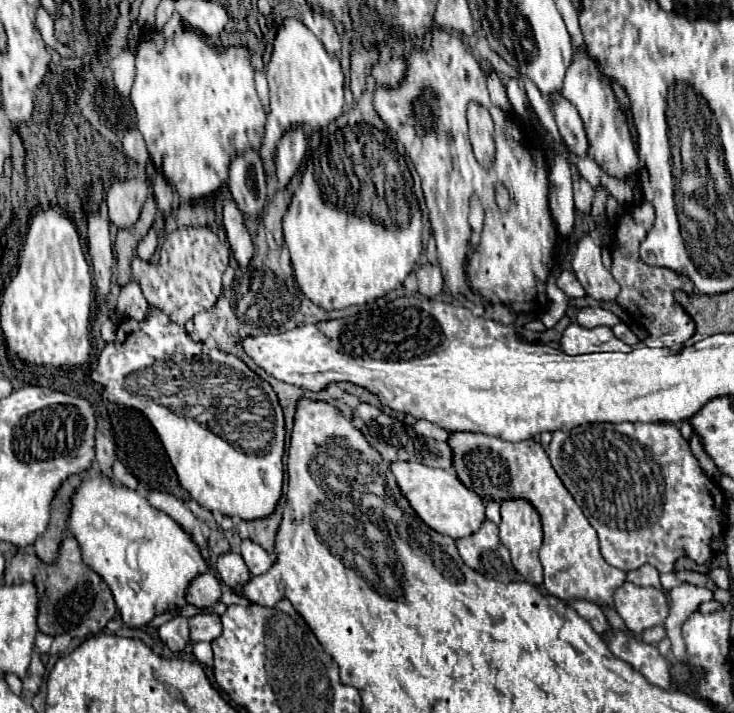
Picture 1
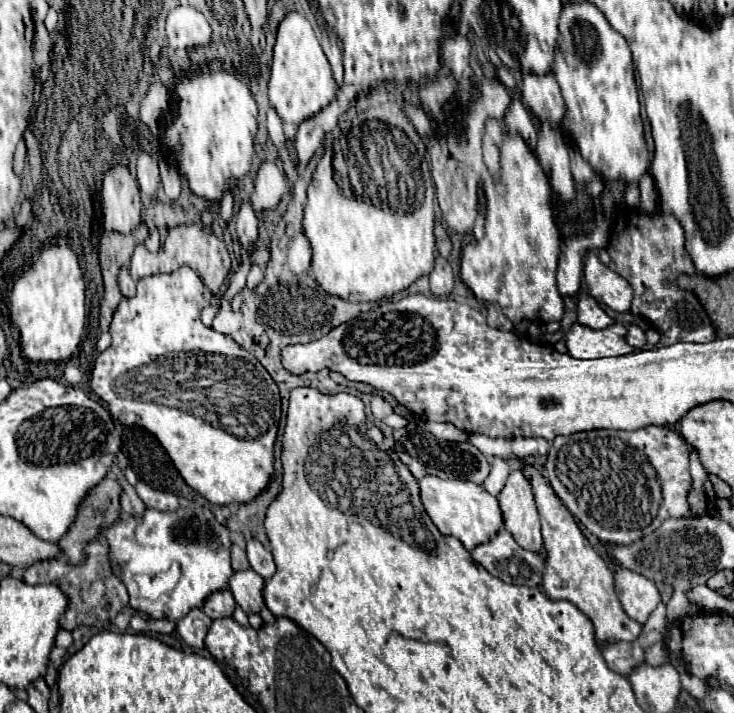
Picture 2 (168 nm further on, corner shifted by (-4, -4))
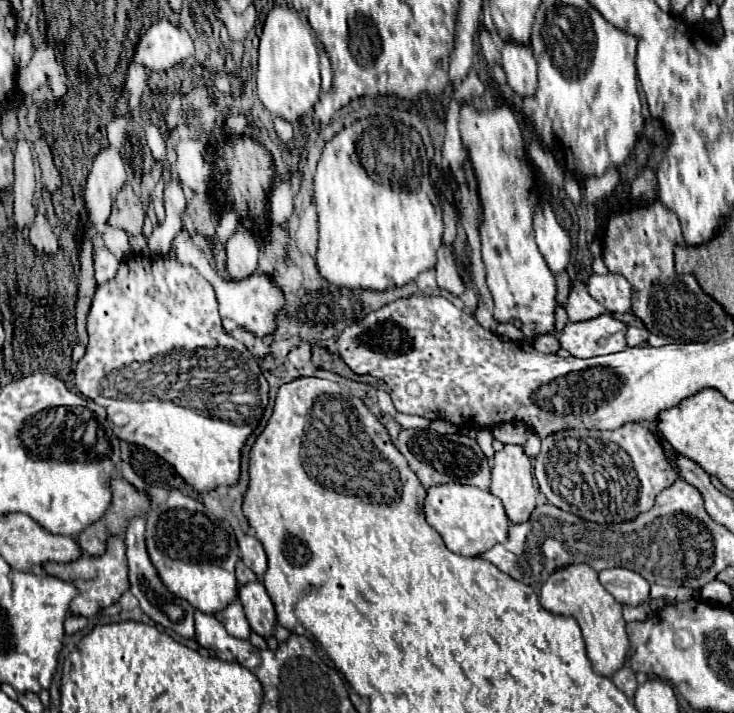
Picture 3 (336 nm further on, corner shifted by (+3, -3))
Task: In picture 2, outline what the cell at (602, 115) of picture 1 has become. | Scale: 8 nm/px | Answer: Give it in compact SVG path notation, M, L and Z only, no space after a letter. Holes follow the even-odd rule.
M567 4L563 6L561 20L559 20L559 46L555 54L555 78L561 89L564 102L567 106L567 116L563 122L563 131L581 150L586 160L586 152L593 152L593 160L589 164L601 172L605 180L623 180L625 184L635 184L649 166L649 156L643 138L643 124L639 116L639 98L637 86L633 76L633 60L631 50L625 38L615 32L605 16L593 4Z

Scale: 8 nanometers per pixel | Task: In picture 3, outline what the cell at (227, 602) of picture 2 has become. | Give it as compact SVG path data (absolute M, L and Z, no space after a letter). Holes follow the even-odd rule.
M234 601L224 611L216 613L216 619L220 619L220 623L224 623L226 631L230 635L236 635L236 639L250 639L252 629L248 625L248 619L244 615L244 609L242 609L240 601Z

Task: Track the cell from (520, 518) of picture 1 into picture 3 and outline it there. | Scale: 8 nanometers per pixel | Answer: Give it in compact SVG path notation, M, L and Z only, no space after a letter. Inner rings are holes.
M506 443L502 451L494 453L490 493L504 503L504 509L506 509L506 513L508 513L508 517L510 517L512 523L524 523L524 521L528 521L532 509L536 507L538 491L534 489L534 481L532 481L532 463L530 463L530 457L524 453L522 445Z

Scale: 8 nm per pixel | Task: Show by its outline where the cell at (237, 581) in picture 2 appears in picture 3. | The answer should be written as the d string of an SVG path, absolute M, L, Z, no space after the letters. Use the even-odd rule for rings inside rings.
M260 581L248 583L240 587L238 597L244 605L244 613L252 631L262 637L272 637L276 629L276 609L270 595L266 593L266 587Z

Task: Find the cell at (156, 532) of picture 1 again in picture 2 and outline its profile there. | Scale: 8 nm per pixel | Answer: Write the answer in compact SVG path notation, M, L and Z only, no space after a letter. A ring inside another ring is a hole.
M181 506L175 512L159 512L153 508L145 508L143 516L123 514L111 526L101 528L99 536L103 536L109 544L109 560L113 572L117 574L119 570L119 578L129 590L129 606L135 612L147 614L155 620L181 620L191 608L199 608L211 592L227 588L227 580L233 574L229 562L229 530L223 524L217 524L213 512L205 508ZM149 562L153 562L155 568L151 568ZM171 562L177 562L181 568L181 580L177 582L173 592L159 596L155 602L139 596L139 588L133 576L147 572L165 572L171 568ZM161 564L165 566L163 570Z

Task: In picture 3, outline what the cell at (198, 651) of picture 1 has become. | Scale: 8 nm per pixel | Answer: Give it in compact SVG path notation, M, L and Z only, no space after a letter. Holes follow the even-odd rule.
M136 517L136 519L130 521L128 531L126 531L126 547L128 547L128 549L126 549L126 555L128 555L128 569L130 569L130 591L132 591L134 597L138 599L140 609L142 609L152 621L156 621L158 625L162 625L162 627L166 627L166 629L172 629L172 631L176 631L176 633L182 635L182 637L194 637L194 607L192 607L188 601L172 595L172 593L164 587L164 583L162 583L156 567L152 567L150 555L148 555L148 551L146 551L144 517Z

